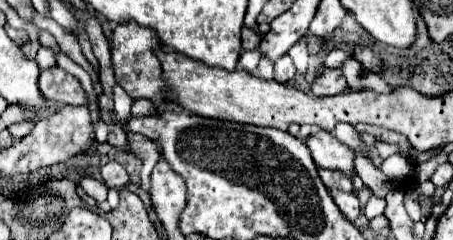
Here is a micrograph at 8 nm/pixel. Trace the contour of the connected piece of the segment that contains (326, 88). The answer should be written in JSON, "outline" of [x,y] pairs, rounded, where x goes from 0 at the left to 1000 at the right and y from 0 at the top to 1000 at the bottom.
{"outline":[[[720,288],[711,304],[711,321],[693,329],[684,379],[698,404],[733,404],[733,396],[751,396],[764,363],[764,329],[755,313],[751,288]]]}

